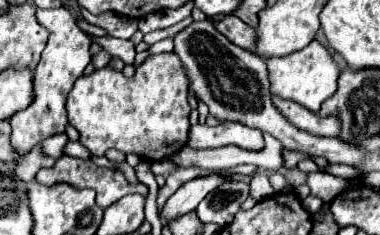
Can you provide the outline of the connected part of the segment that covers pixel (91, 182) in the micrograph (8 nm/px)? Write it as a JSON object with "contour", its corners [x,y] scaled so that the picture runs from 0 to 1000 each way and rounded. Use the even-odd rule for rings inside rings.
{"contour":[[[158,664],[137,715],[111,715],[95,740],[95,774],[121,791],[184,783],[195,800],[242,800],[253,809],[253,843],[268,885],[284,885],[332,826],[389,826],[389,800],[379,783],[342,783],[316,723],[258,715],[247,689],[205,681],[189,664]]]}

